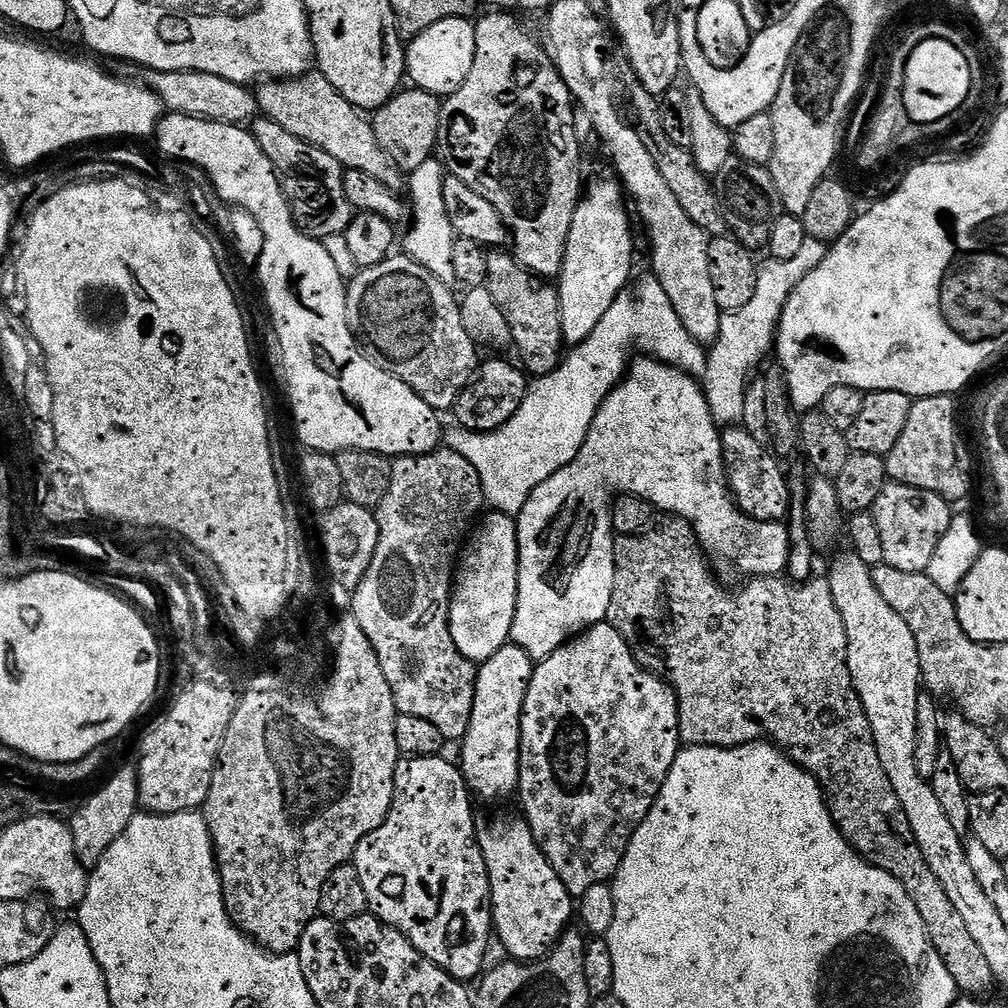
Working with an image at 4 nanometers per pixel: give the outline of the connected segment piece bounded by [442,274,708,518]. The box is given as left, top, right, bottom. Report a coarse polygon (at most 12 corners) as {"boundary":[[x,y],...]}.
{"boundary":[[656,276],[620,293],[493,432],[443,443],[519,517],[574,462],[631,352],[703,376]]}

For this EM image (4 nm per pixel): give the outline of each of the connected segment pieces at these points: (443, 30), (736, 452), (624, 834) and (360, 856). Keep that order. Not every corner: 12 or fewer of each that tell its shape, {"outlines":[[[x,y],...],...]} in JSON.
{"outlines":[[[471,19],[434,22],[406,48],[415,87],[447,98],[474,66]],[[743,426],[722,439],[728,490],[752,520],[783,521],[788,476]],[[614,625],[532,669],[518,797],[574,898],[609,883],[680,753]],[[396,763],[358,842],[367,911],[458,981],[494,936],[473,793]]]}

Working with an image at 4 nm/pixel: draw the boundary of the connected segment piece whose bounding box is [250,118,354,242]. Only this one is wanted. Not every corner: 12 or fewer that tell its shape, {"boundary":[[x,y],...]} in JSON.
{"boundary":[[273,120],[250,131],[304,235],[343,237],[346,169]]}

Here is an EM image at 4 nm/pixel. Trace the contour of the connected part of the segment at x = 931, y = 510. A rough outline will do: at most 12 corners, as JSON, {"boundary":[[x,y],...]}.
{"boundary":[[885,484],[874,509],[884,563],[928,569],[954,515],[930,490]]}

